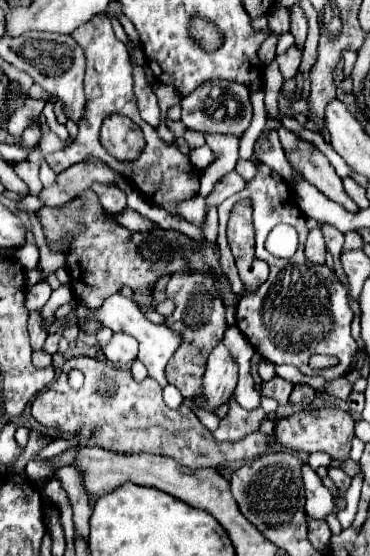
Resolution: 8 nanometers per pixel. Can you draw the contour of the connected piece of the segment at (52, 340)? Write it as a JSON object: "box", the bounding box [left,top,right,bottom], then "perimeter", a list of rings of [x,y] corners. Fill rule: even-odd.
{"box":[44,331,62,355],"perimeter":[[[56,331],[56,333],[50,333],[48,337],[46,337],[46,341],[44,341],[44,353],[48,353],[48,355],[54,355],[56,351],[58,351],[58,341],[60,341],[60,337],[62,337],[62,331]]]}

